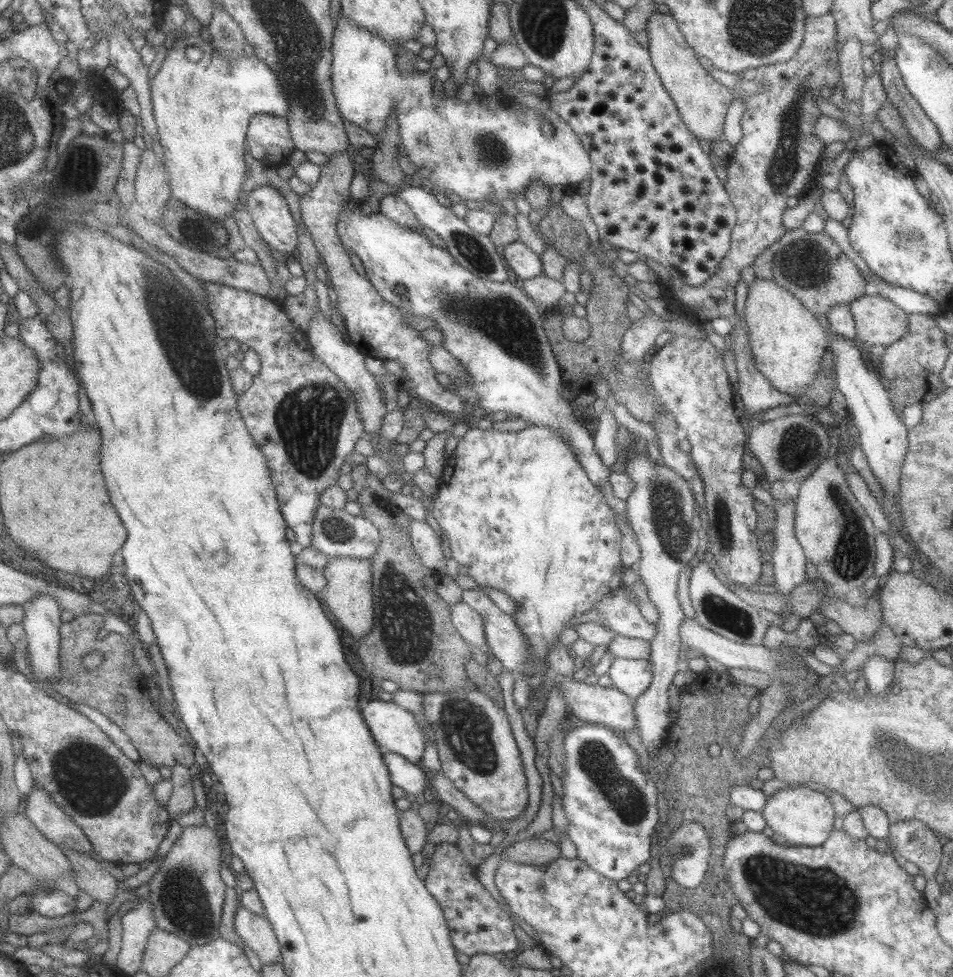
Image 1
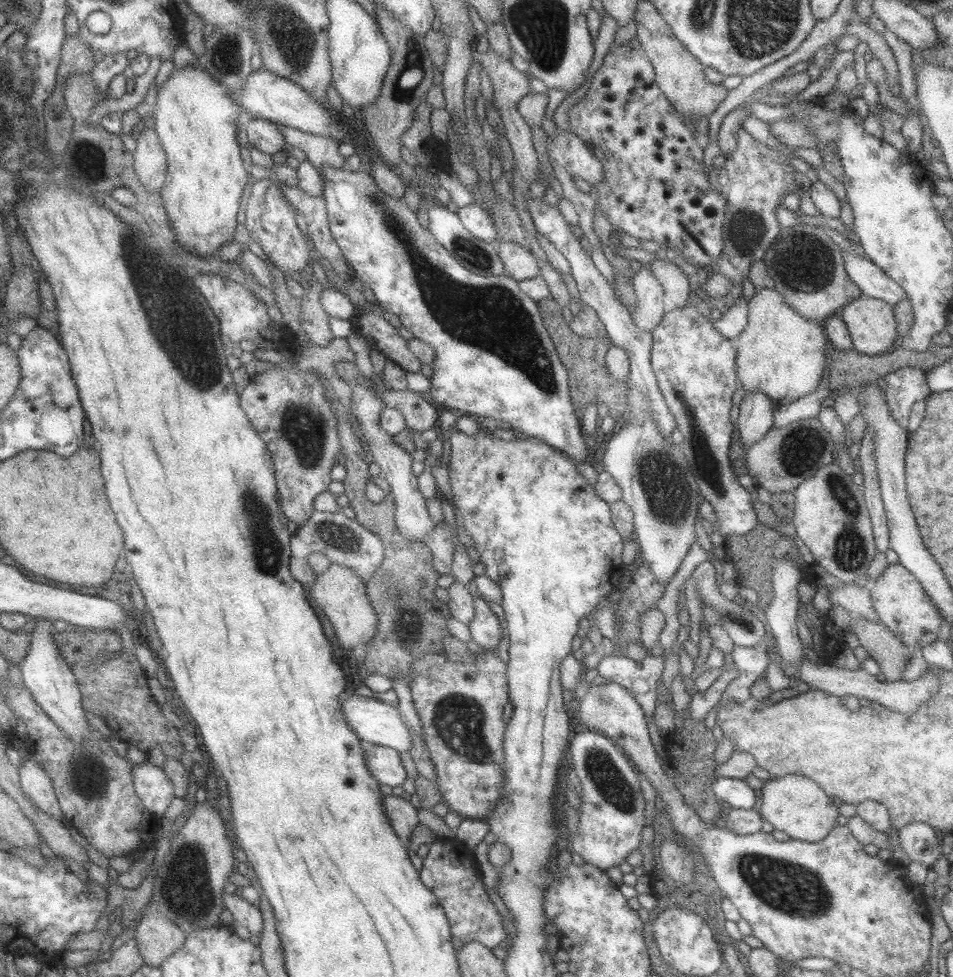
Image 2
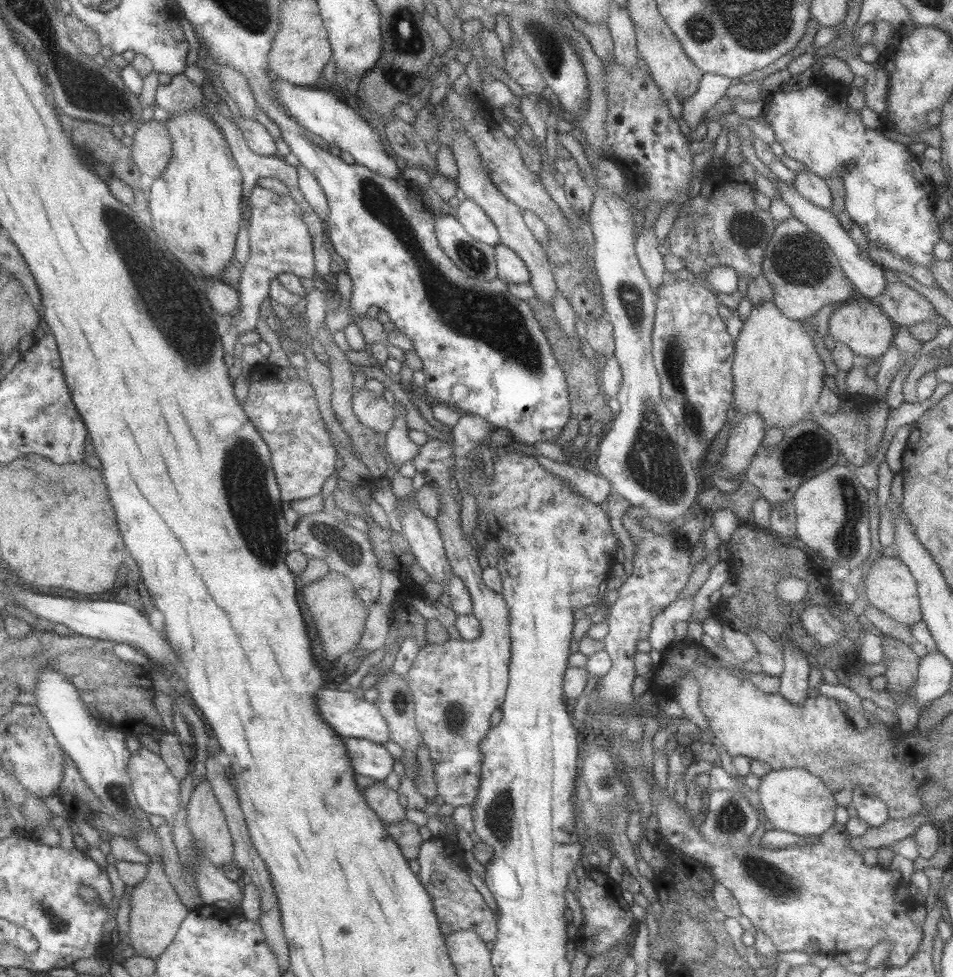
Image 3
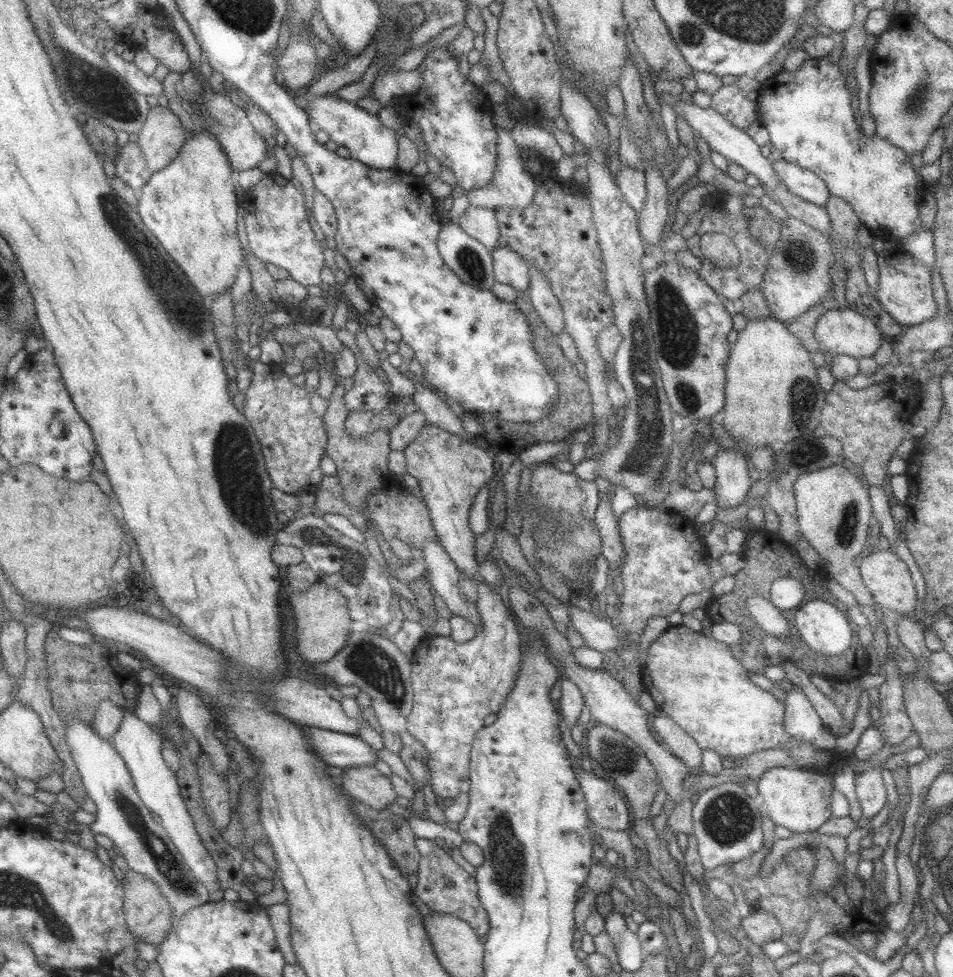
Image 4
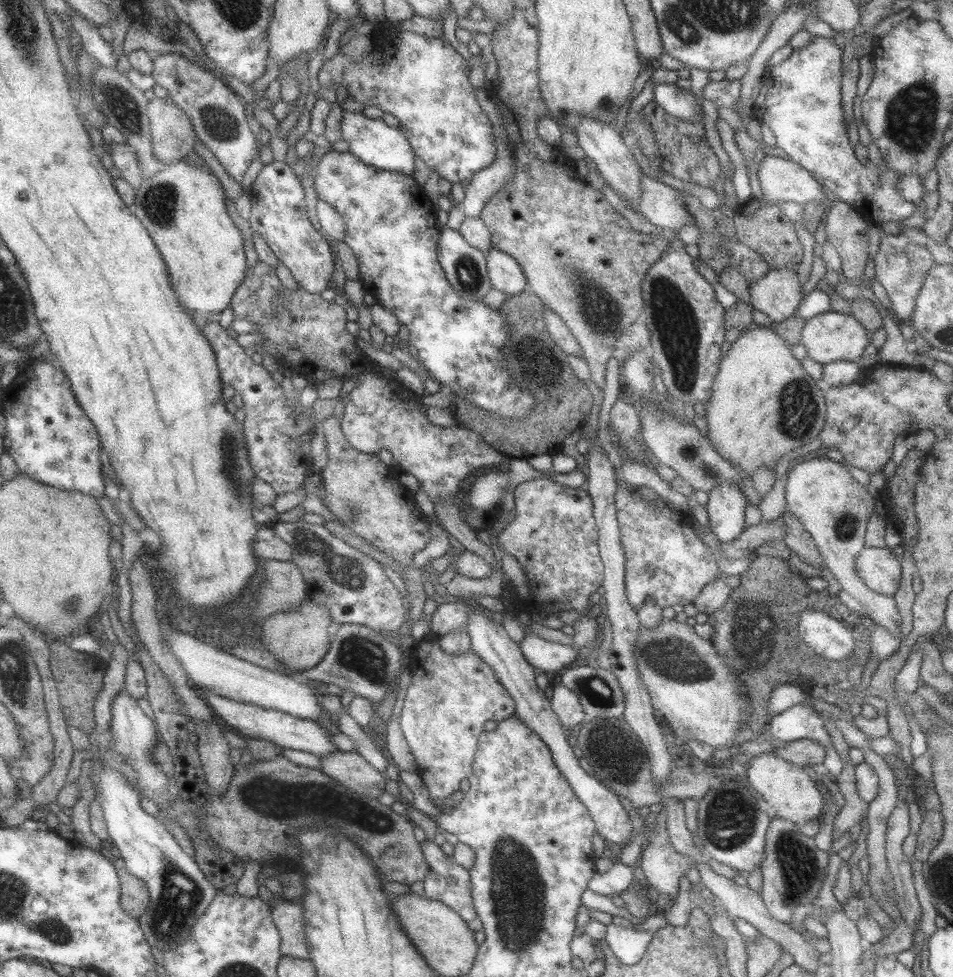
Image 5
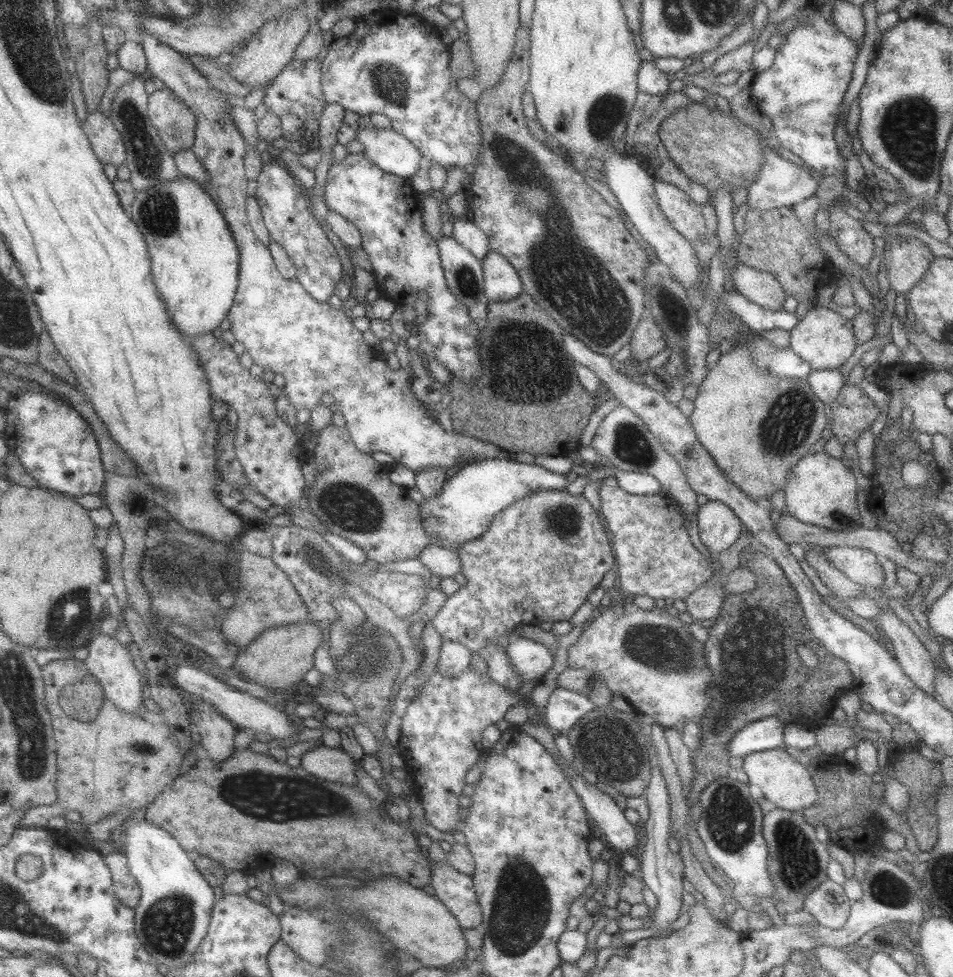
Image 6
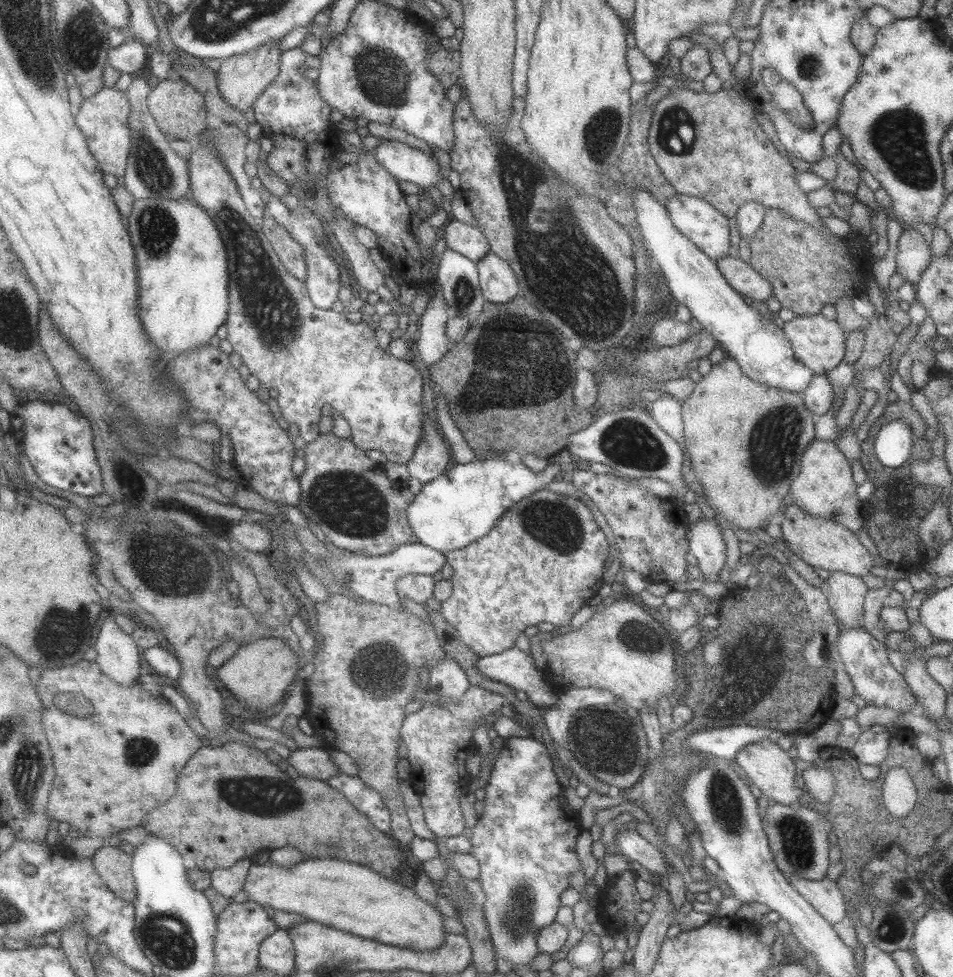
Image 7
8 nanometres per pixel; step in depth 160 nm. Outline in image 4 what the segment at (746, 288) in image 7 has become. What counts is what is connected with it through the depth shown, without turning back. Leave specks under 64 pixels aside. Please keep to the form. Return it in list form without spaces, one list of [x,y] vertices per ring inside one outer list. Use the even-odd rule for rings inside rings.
[[[787,217],[781,221],[777,244],[767,250],[766,271],[759,288],[764,294],[769,316],[779,322],[789,323],[809,306],[823,302],[824,294],[833,289],[832,278],[828,274],[830,264],[835,261],[831,245],[829,238],[798,218]]]

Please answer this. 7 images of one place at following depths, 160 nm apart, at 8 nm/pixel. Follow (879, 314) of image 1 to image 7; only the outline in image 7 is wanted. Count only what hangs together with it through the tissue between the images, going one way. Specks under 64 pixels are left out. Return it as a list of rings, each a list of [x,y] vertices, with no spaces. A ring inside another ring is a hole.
[[[821,313],[793,317],[791,320],[784,322],[782,331],[789,340],[796,359],[803,366],[811,369],[815,375],[823,375],[842,362],[846,333],[837,324],[836,320],[826,319]]]

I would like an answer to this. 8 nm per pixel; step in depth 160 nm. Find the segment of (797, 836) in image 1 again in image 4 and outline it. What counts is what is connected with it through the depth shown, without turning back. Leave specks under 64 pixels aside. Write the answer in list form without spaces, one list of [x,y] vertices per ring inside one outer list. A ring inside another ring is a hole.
[[[776,766],[767,769],[756,781],[758,795],[764,815],[775,826],[781,826],[793,833],[811,832],[830,818],[830,792],[833,788],[831,776],[821,772],[795,767]]]

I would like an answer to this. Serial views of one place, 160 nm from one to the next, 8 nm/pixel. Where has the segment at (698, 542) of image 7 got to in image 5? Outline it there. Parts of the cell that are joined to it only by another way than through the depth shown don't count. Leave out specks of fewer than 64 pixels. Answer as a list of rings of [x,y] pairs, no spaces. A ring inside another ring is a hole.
[[[720,484],[708,492],[708,501],[705,508],[707,513],[707,527],[709,532],[715,535],[717,541],[721,543],[735,540],[743,530],[746,524],[743,521],[743,510],[747,506],[747,499],[741,494],[736,484]]]

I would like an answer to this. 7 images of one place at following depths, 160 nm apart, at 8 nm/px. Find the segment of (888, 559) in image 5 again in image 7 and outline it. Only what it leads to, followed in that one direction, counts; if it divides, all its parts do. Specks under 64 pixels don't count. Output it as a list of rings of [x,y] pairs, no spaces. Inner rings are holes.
[[[795,504],[782,507],[779,529],[786,548],[805,564],[833,573],[851,574],[861,578],[869,574],[873,558],[858,542],[858,537],[831,519],[822,519],[806,513]]]

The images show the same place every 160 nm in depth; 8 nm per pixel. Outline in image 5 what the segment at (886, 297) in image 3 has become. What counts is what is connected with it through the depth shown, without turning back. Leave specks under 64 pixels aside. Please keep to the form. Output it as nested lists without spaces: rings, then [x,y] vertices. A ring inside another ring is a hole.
[[[899,232],[895,235],[882,233],[878,250],[873,259],[874,279],[886,290],[891,310],[897,322],[909,322],[914,300],[921,288],[926,272],[934,265],[933,257],[926,247],[914,243],[906,234]]]

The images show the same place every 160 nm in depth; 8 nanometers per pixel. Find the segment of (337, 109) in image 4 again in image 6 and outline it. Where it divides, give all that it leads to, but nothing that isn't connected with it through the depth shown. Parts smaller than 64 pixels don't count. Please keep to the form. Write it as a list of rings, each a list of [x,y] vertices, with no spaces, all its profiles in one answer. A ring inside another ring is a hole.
[[[369,123],[356,129],[355,141],[363,146],[363,154],[383,172],[409,179],[419,170],[421,153],[392,128],[377,129]]]

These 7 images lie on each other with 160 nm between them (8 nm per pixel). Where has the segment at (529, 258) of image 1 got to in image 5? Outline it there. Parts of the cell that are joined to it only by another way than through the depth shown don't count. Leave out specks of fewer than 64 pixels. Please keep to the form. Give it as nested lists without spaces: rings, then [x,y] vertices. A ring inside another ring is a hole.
[[[491,249],[485,255],[491,289],[508,296],[528,290],[525,275],[514,258],[497,249]]]

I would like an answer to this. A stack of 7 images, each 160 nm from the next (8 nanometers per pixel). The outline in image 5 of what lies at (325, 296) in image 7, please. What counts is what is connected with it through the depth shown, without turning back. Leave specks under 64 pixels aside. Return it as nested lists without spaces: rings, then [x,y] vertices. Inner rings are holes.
[[[273,160],[270,163],[263,164],[249,190],[251,210],[248,223],[252,232],[261,235],[271,252],[290,270],[291,276],[296,280],[299,289],[311,294],[320,294],[322,290],[327,288],[327,282],[329,282],[331,272],[333,272],[334,261],[329,245],[313,229],[307,219],[304,191],[299,181],[300,179],[295,176],[292,168],[285,162]]]

